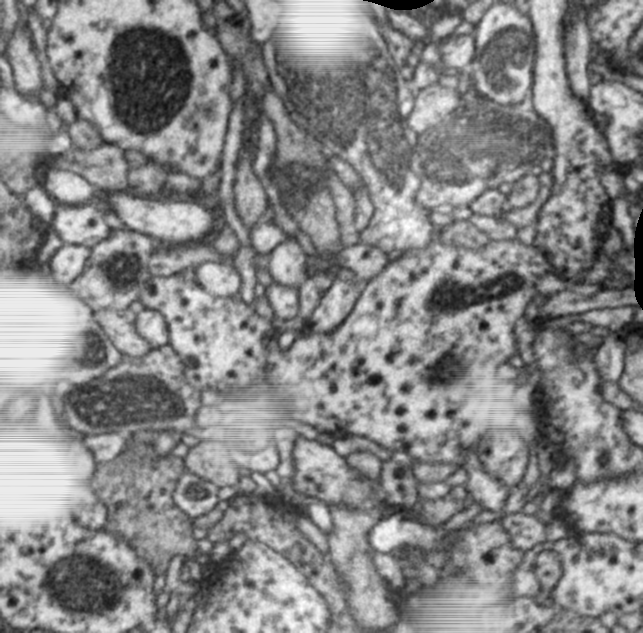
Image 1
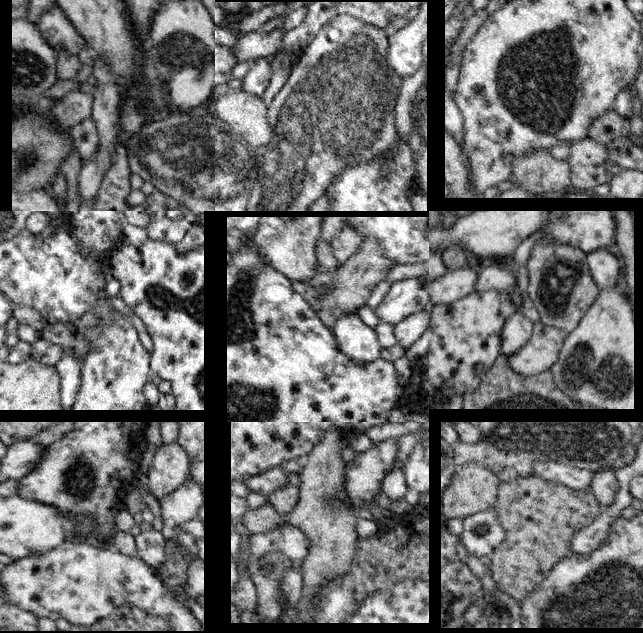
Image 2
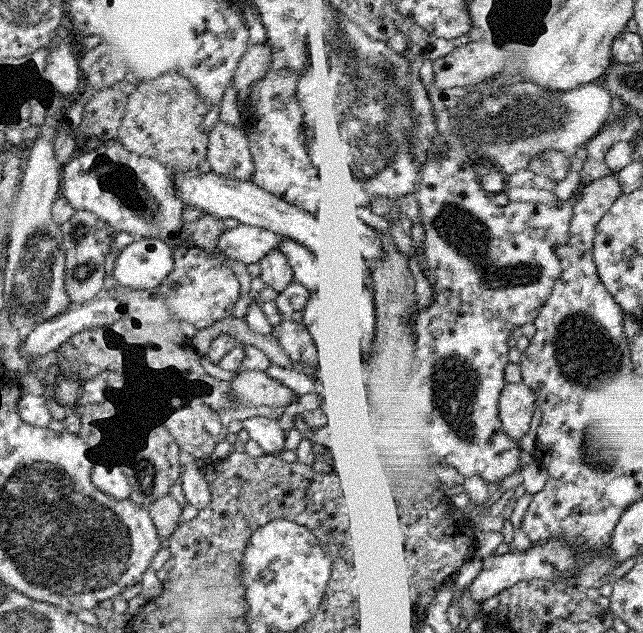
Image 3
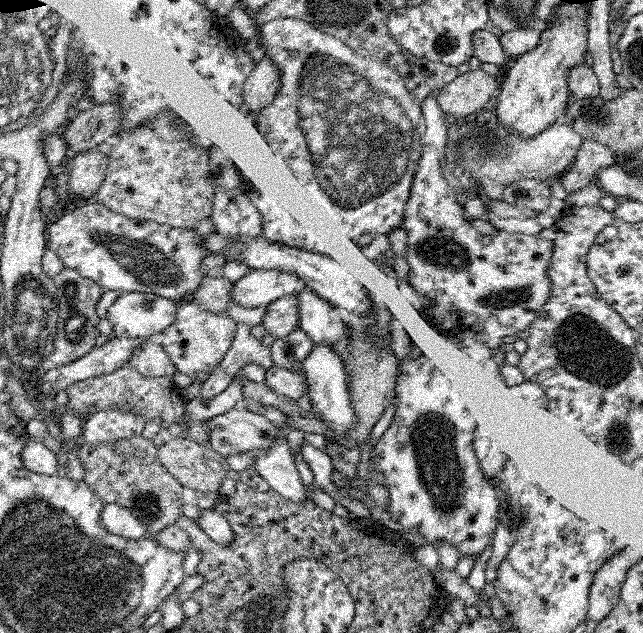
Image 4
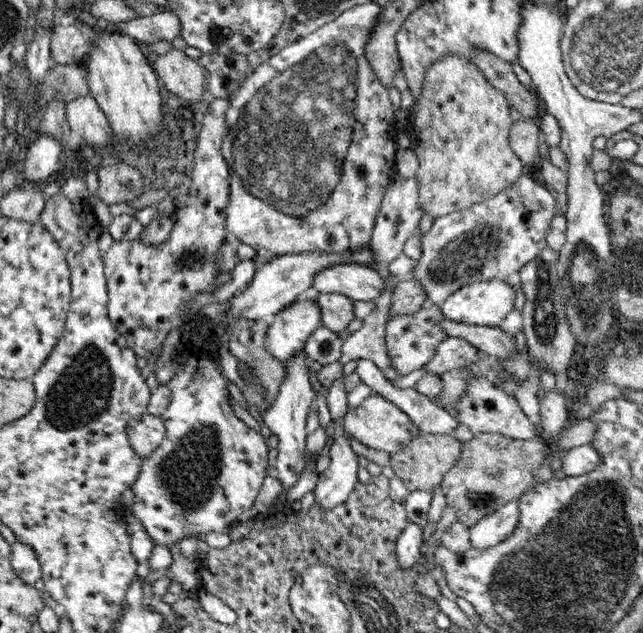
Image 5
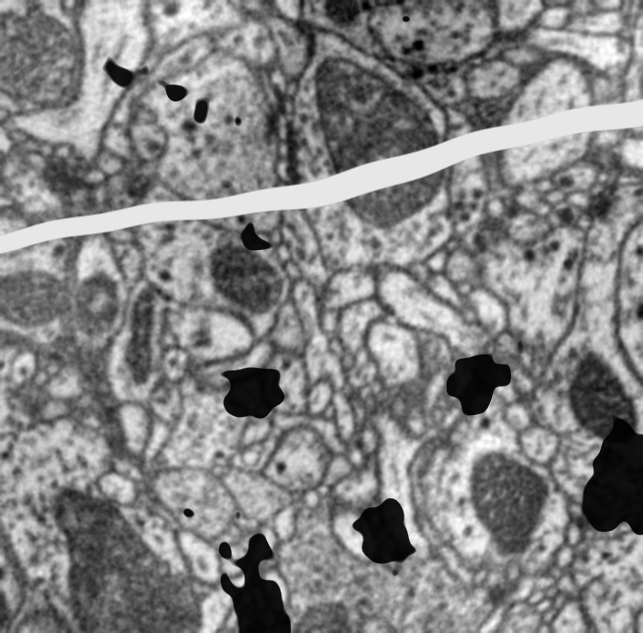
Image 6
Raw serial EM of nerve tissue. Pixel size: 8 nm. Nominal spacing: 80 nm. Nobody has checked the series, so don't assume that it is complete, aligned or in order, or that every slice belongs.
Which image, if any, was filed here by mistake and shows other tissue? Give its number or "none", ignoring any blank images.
none

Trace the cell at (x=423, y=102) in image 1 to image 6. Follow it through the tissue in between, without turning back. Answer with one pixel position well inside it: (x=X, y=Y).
(x=490, y=80)

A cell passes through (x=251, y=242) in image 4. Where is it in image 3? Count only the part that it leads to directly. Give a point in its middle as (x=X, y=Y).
(x=217, y=194)

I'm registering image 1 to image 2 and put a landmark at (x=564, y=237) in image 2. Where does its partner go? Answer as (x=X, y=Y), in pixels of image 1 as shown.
(x=110, y=235)

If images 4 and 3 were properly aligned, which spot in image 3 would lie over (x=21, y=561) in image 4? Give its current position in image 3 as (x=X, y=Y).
(x=23, y=514)

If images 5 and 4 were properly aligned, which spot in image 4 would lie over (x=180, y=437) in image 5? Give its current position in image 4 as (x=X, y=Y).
(x=458, y=442)

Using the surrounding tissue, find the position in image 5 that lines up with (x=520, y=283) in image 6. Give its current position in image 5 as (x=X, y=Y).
(x=161, y=287)

